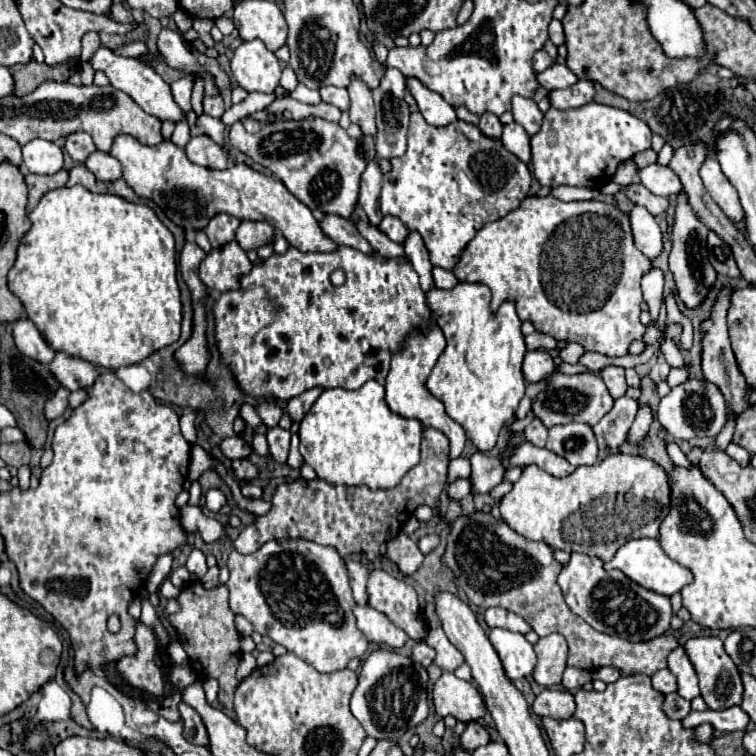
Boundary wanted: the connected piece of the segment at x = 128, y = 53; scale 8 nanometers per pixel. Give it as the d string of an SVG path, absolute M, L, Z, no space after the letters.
M141 41L127 42L127 44L123 44L123 47L113 50L113 52L125 57L137 58L139 54L145 54L145 52L147 52L147 45Z

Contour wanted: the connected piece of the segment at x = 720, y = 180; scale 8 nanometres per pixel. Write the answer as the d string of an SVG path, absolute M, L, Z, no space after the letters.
M715 158L705 160L705 164L701 166L701 178L703 178L703 184L705 184L707 192L717 202L717 206L733 222L741 222L745 218L745 212L743 212L743 208L739 204L737 190L731 186L727 176L721 172L721 166L719 166L719 162Z

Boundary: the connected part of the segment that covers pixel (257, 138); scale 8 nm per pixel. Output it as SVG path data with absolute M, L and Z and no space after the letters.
M309 118L301 122L283 120L271 122L251 134L243 128L243 122L235 122L229 130L229 140L257 164L269 168L287 186L287 190L311 210L337 214L347 220L351 218L359 198L359 178L367 162L361 140L349 138L339 124L323 118Z

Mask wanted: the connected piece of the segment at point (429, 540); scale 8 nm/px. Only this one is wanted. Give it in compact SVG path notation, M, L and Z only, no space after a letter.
M427 534L427 536L423 536L417 544L419 544L419 550L421 550L423 554L427 554L427 552L431 552L431 550L437 548L439 536L437 536L437 534Z

